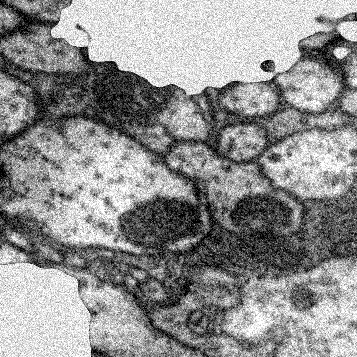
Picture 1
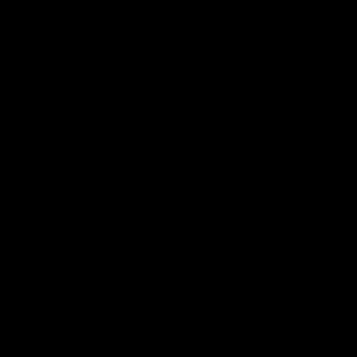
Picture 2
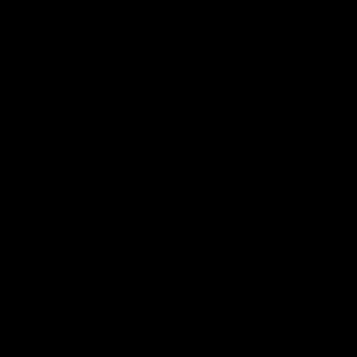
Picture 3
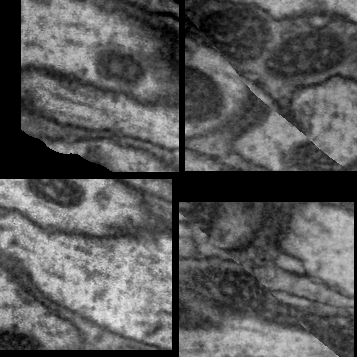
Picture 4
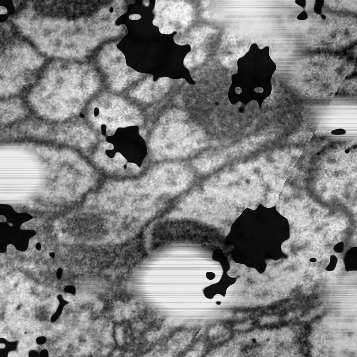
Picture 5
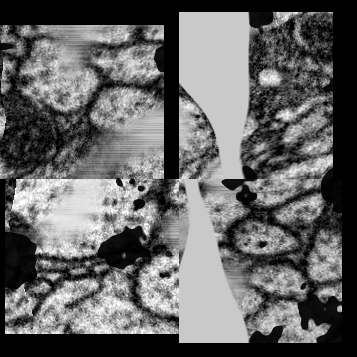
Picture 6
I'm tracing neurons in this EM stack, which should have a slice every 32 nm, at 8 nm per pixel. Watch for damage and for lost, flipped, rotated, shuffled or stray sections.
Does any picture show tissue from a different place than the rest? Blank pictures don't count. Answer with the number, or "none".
4

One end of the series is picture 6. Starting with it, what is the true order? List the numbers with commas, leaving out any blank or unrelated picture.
6, 5, 1

